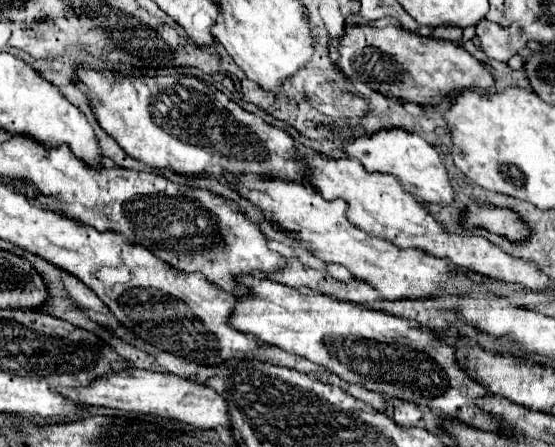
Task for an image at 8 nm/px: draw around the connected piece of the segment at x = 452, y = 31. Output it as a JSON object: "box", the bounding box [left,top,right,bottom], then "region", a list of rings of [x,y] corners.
{"box":[432,25,462,43],"region":[[[444,25],[444,27],[436,27],[436,29],[432,31],[432,37],[434,37],[434,39],[452,41],[452,43],[460,43],[462,31],[460,31],[460,27],[448,27],[448,25]]]}

